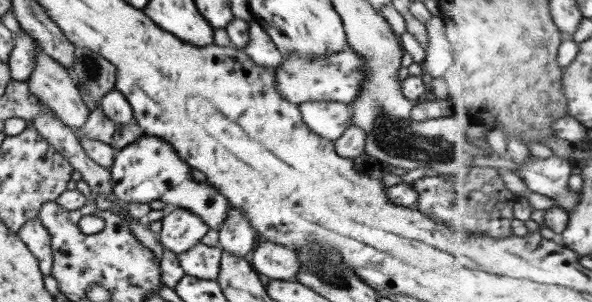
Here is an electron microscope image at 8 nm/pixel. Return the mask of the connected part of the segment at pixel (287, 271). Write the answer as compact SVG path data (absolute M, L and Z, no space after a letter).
M258 240L247 256L251 268L264 280L295 282L299 260L290 248L277 243Z

